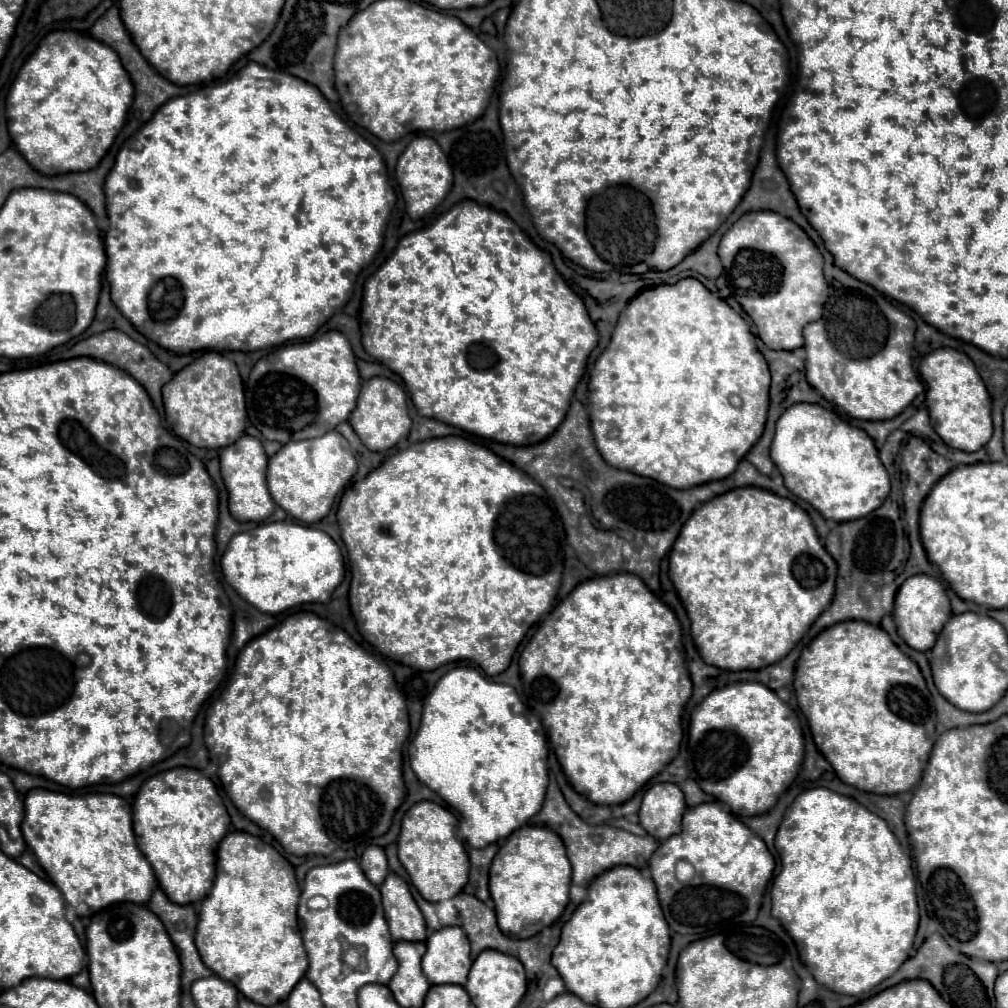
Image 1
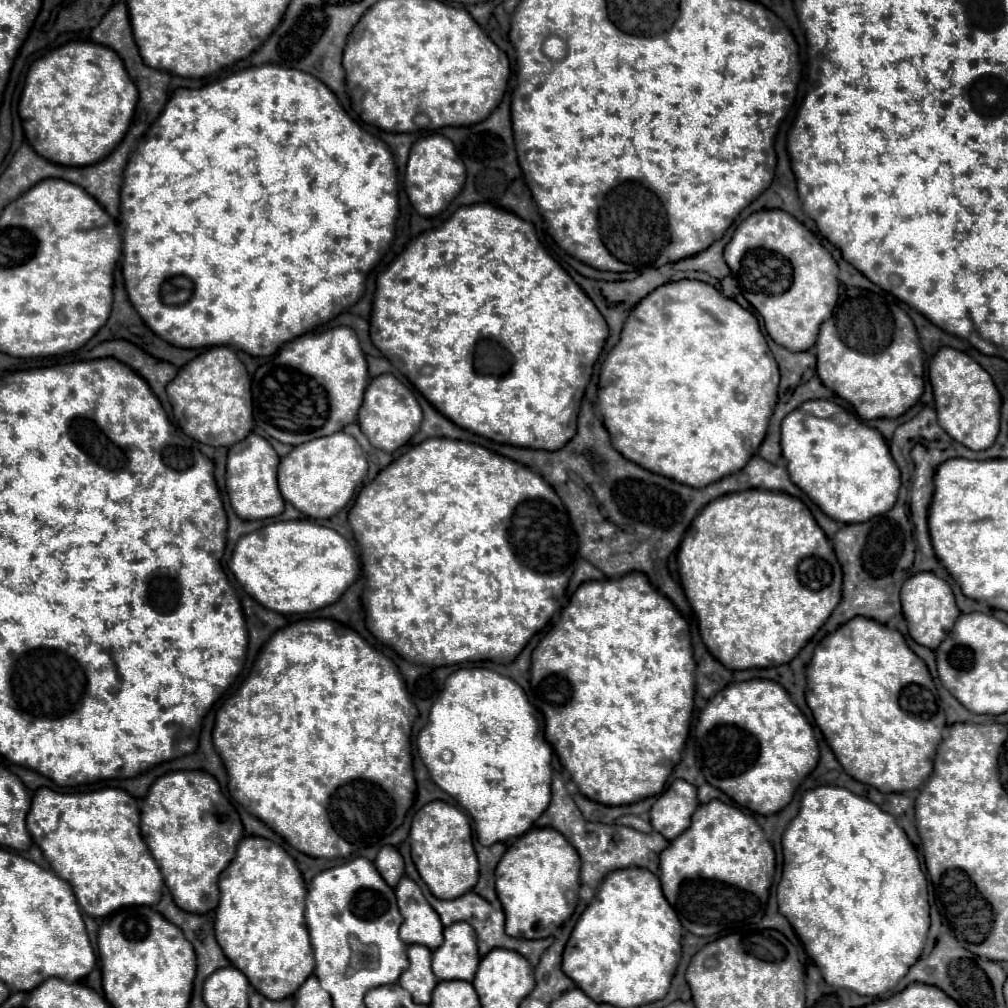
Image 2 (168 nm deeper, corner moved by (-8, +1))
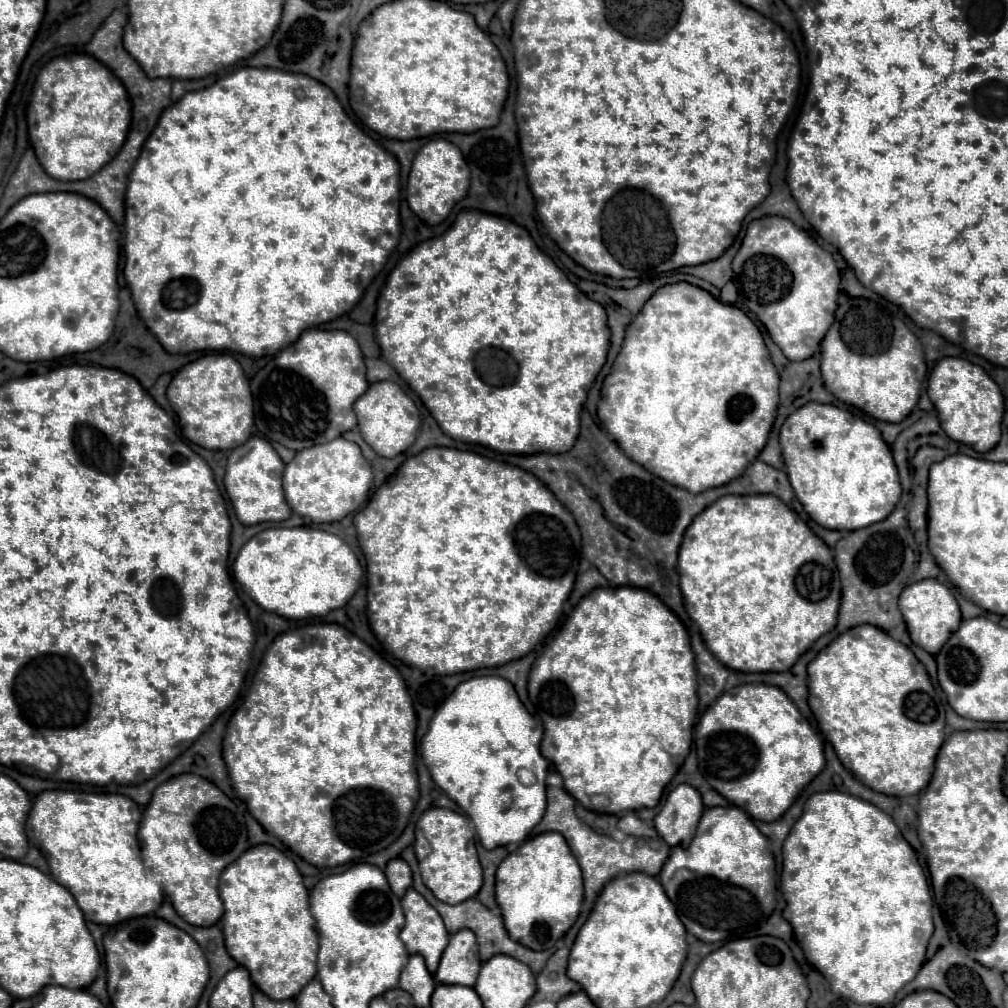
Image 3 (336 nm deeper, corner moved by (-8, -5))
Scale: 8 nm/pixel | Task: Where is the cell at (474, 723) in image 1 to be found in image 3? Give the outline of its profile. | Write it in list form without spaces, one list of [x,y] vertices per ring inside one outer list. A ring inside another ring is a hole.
[[[495,675],[471,677],[459,683],[431,719],[429,731],[421,739],[421,757],[431,771],[433,781],[473,821],[477,837],[485,849],[521,843],[541,821],[545,813],[545,777],[549,773],[549,761],[539,753],[541,737],[543,725],[527,713],[515,687],[507,679]],[[529,771],[533,771],[537,777],[533,785],[529,785]]]

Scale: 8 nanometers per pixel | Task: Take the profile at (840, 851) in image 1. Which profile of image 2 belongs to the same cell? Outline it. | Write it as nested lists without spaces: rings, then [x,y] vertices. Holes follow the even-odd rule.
[[[817,787],[817,789],[811,789],[803,795],[799,815],[789,823],[789,827],[783,833],[783,877],[781,877],[779,887],[777,887],[777,901],[779,901],[779,913],[789,919],[795,933],[803,941],[807,955],[811,959],[815,959],[815,965],[821,969],[823,979],[833,987],[851,989],[859,995],[877,997],[877,995],[883,995],[885,991],[893,989],[907,975],[907,971],[915,965],[915,961],[919,959],[923,945],[925,945],[927,931],[929,931],[927,877],[921,871],[921,863],[919,863],[915,847],[911,845],[905,831],[897,825],[897,821],[891,813],[881,811],[879,805],[875,805],[873,801],[869,801],[865,797],[851,793],[845,787]]]

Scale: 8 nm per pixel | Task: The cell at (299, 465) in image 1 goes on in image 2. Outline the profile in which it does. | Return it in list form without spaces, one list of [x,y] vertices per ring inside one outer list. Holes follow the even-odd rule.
[[[337,431],[329,437],[319,437],[297,445],[279,463],[279,489],[285,501],[295,505],[303,515],[327,519],[337,515],[355,495],[367,475],[367,459],[355,437]]]

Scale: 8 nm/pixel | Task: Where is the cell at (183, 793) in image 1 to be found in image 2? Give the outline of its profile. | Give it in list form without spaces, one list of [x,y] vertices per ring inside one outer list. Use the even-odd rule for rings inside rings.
[[[173,771],[159,777],[151,787],[141,805],[141,835],[147,843],[157,867],[163,873],[165,885],[179,909],[187,913],[209,913],[219,903],[219,873],[231,863],[235,857],[235,849],[239,839],[243,837],[243,825],[235,807],[221,793],[217,779],[205,771]]]

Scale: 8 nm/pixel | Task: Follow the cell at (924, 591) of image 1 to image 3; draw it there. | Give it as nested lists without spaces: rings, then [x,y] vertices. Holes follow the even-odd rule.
[[[923,579],[919,583],[907,585],[899,595],[899,609],[907,623],[911,641],[931,655],[939,653],[943,643],[959,629],[961,623],[961,611],[953,593],[937,579]]]

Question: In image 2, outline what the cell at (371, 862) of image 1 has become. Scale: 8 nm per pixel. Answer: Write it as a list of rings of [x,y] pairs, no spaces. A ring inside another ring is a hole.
[[[385,845],[385,847],[379,851],[379,855],[377,855],[377,859],[375,859],[375,867],[379,869],[381,877],[383,877],[383,879],[387,881],[387,885],[391,885],[391,887],[395,887],[395,885],[399,883],[399,879],[403,877],[403,873],[405,873],[403,857],[401,857],[401,853],[399,853],[395,847],[391,847],[391,845]]]

